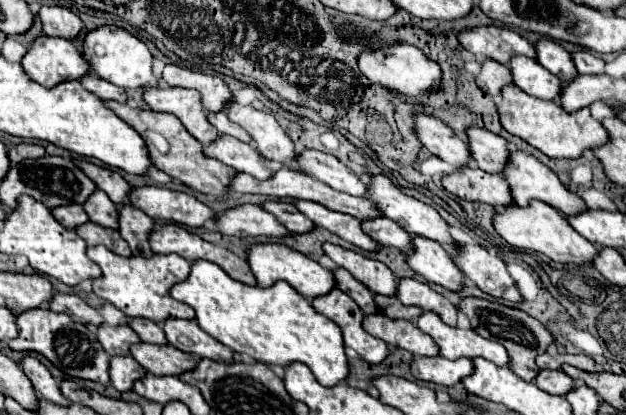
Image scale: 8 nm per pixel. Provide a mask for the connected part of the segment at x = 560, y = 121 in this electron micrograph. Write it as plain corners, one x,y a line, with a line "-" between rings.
506,85
506,89
502,89
502,101
498,103
498,113
504,129
510,135
528,141
532,147
540,149
544,155
554,159
578,159
582,157
582,151
602,147
610,141
604,125
596,121
588,109
568,113
562,109
562,105
532,97
522,89
518,89
516,85

